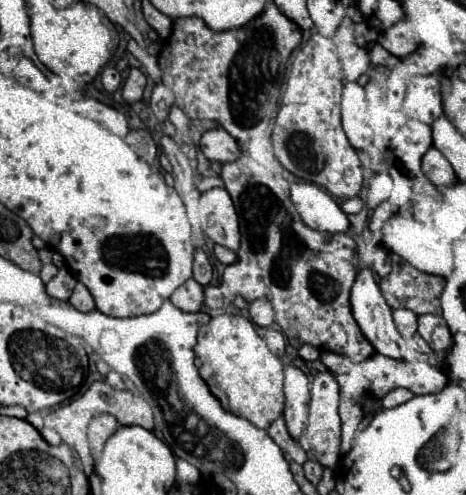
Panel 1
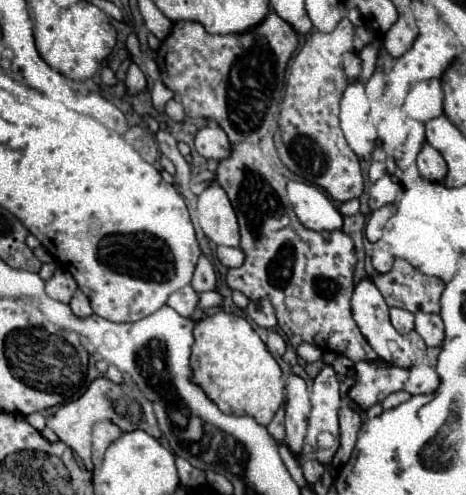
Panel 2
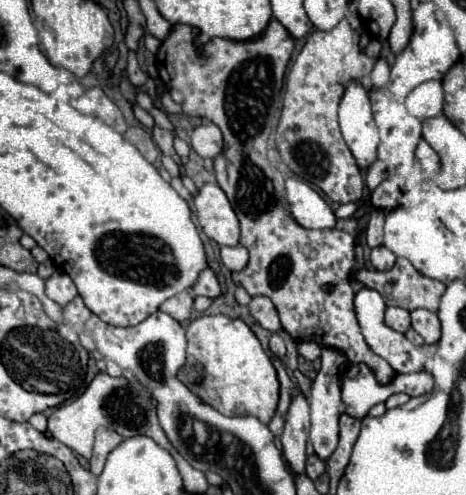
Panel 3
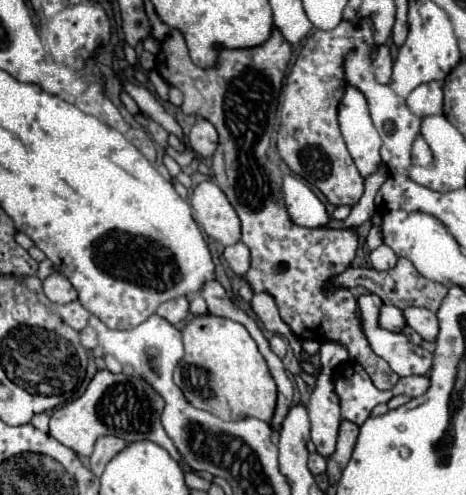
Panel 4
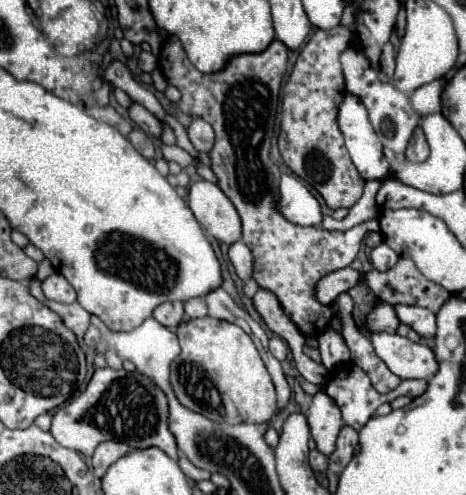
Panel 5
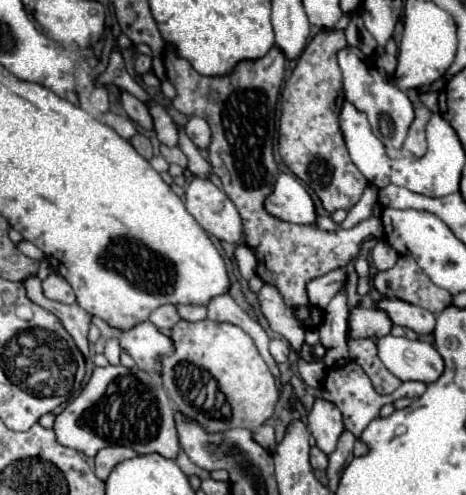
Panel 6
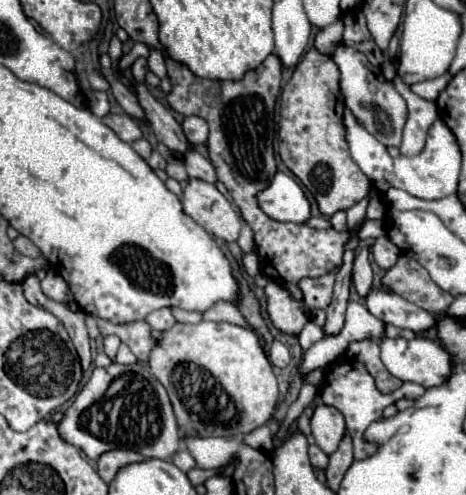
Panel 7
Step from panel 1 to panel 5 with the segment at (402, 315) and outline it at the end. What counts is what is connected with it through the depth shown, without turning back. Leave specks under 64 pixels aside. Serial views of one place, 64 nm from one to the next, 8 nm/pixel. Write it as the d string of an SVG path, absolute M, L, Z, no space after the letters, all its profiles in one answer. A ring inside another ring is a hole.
M380 302L374 310L370 310L362 322L362 326L372 334L372 332L396 332L398 328L398 318L392 310L390 304L386 302Z

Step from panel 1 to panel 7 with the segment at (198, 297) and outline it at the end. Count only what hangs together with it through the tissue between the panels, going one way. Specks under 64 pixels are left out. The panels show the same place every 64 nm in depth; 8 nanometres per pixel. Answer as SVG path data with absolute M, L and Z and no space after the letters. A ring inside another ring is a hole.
M160 308L160 310L152 312L152 314L148 314L146 322L150 324L152 330L158 330L158 332L164 332L164 330L168 330L168 328L172 328L176 324L170 308Z

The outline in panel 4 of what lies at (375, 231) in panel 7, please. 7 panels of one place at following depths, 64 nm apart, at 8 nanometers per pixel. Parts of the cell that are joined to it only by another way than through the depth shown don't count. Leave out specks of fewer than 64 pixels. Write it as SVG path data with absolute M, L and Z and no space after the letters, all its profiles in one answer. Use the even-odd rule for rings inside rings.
M274 28L272 36L268 42L256 48L244 48L244 50L222 50L220 60L214 68L202 70L192 64L188 56L186 42L178 30L172 30L168 38L160 44L160 52L156 56L156 70L162 72L164 80L170 86L176 86L184 94L182 102L182 112L184 114L196 114L212 122L218 130L220 142L218 142L218 152L222 154L224 162L224 186L222 192L228 196L230 204L234 206L238 218L242 220L242 242L250 248L252 252L252 268L246 274L248 284L252 286L254 292L268 292L274 296L280 316L286 324L290 324L292 332L302 338L302 340L336 340L342 346L348 348L350 360L360 364L368 376L372 378L372 384L380 390L392 388L400 378L396 372L390 370L390 366L372 352L370 344L366 344L366 336L360 330L360 324L356 320L356 298L350 290L346 288L335 289L326 284L328 278L344 272L350 262L356 256L358 250L358 230L330 230L330 228L302 228L290 222L284 206L284 196L282 196L282 174L278 166L266 164L266 150L270 144L270 136L274 130L276 122L276 108L278 108L278 96L282 88L282 78L290 60L290 44L282 38L282 34Z

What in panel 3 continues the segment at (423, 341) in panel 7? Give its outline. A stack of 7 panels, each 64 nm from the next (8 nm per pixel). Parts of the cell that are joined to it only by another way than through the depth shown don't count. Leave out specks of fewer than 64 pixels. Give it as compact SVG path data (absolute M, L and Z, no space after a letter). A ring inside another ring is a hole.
M362 288L358 294L356 294L356 300L354 300L354 310L356 310L356 318L358 318L358 324L360 324L360 330L368 342L368 346L378 354L382 356L398 374L410 374L410 372L420 372L426 368L426 354L416 348L404 334L388 328L384 324L384 300L382 296L376 292L376 290L370 290L370 288Z

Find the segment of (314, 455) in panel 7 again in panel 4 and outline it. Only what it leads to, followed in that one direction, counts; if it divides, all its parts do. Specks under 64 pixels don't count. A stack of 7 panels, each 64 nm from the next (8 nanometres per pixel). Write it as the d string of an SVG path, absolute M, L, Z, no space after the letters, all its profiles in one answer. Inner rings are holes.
M312 452L310 458L308 458L308 468L312 474L322 474L326 472L326 458L320 456L318 452Z

